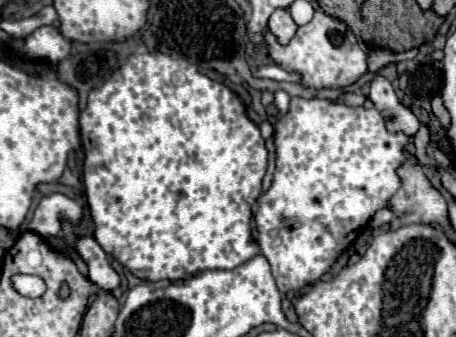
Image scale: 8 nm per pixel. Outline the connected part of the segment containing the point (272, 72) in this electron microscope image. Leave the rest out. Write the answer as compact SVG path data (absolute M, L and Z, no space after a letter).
M269 65L269 67L259 67L255 71L257 77L269 77L269 79L275 79L275 81L291 81L291 83L299 83L301 81L301 75L297 73L289 73L285 71L283 67L279 65Z

